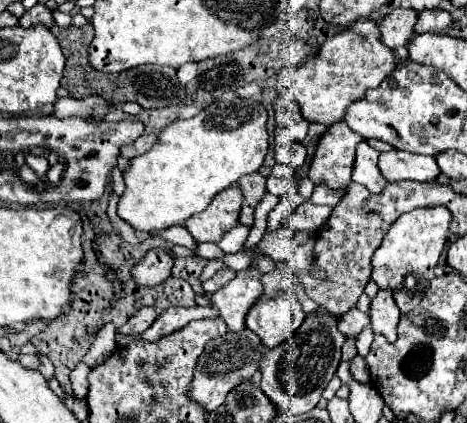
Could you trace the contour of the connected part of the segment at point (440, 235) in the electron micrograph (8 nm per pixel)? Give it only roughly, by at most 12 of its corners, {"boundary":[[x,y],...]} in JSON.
{"boundary":[[403,213],[375,251],[371,279],[401,313],[435,277],[451,215]]}

